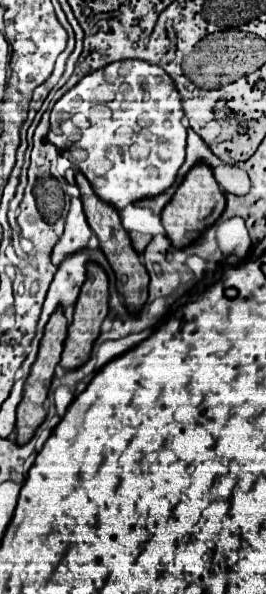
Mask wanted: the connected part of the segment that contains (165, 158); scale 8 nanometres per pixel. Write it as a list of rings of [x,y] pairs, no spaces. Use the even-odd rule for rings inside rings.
[[[124,60],[124,62],[114,62],[110,66],[104,68],[104,72],[96,72],[92,74],[92,84],[94,86],[74,86],[72,90],[68,90],[52,108],[52,114],[50,114],[50,132],[48,132],[48,138],[52,144],[56,144],[56,148],[60,150],[62,156],[70,158],[70,162],[74,162],[74,166],[88,178],[88,182],[92,184],[94,192],[110,202],[112,206],[116,206],[118,210],[124,208],[126,204],[132,204],[136,200],[142,200],[142,198],[148,198],[148,196],[156,196],[160,192],[164,192],[166,188],[170,188],[174,184],[174,178],[178,174],[178,168],[182,166],[184,162],[184,146],[186,146],[186,128],[182,126],[182,104],[180,104],[180,96],[178,96],[178,90],[174,88],[174,82],[172,78],[158,66],[152,66],[148,62],[140,62],[140,60]]]

